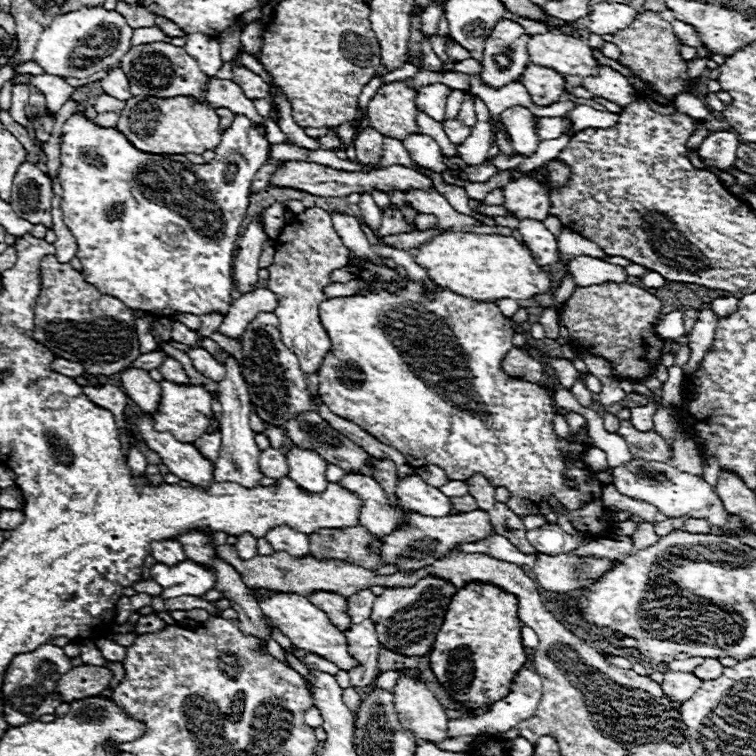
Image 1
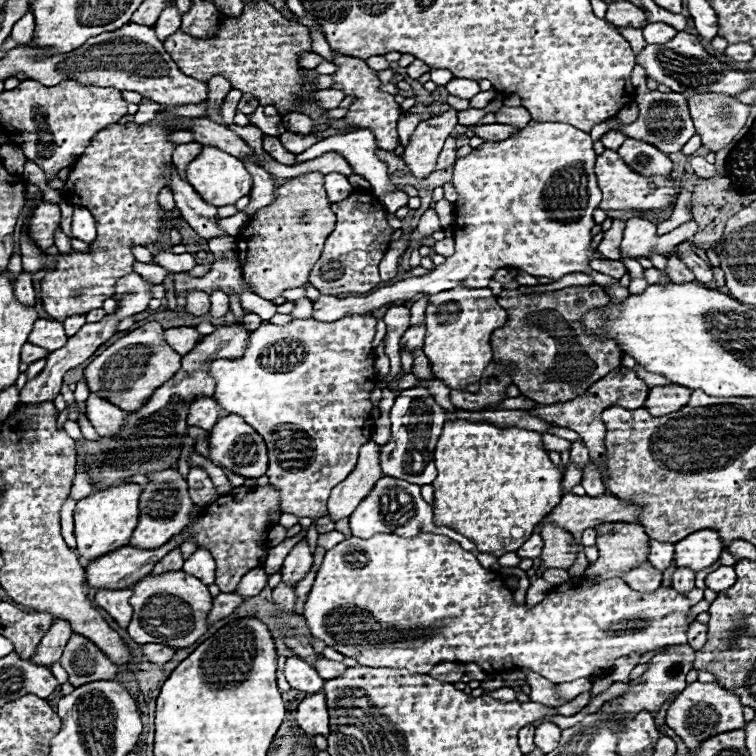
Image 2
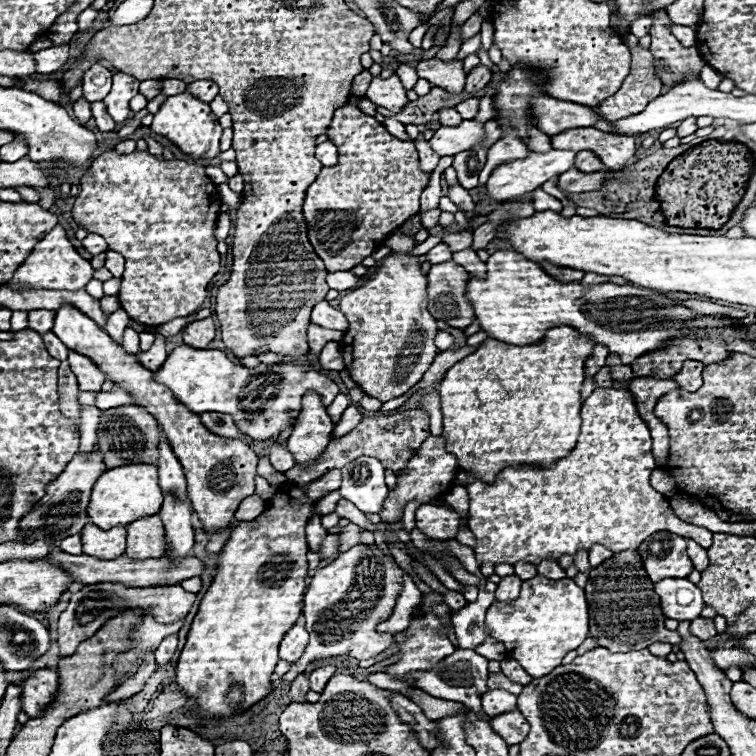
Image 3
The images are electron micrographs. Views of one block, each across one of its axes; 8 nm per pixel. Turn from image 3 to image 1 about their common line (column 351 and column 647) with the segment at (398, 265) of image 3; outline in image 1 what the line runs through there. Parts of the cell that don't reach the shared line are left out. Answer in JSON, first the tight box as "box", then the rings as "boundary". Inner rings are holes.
{"box":[560,282,664,380],"boundary":[[[612,282],[612,284],[598,284],[598,286],[588,286],[588,288],[574,288],[572,296],[564,302],[564,308],[560,310],[560,318],[570,332],[570,344],[574,348],[608,358],[618,378],[642,380],[650,374],[650,370],[658,366],[660,348],[664,346],[664,340],[660,340],[652,328],[652,320],[658,318],[660,308],[662,308],[662,302],[650,292],[646,292],[644,288],[634,286],[634,284]]]}

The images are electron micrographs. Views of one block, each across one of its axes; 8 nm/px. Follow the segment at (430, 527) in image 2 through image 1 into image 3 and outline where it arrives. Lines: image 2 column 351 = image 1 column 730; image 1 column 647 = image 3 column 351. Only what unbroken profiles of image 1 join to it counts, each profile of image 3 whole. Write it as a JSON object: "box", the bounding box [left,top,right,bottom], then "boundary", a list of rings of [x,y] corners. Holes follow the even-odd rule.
{"box":[342,456,388,514],"boundary":[[[360,456],[342,468],[342,498],[356,504],[364,514],[378,514],[388,494],[384,468],[372,456]]]}

